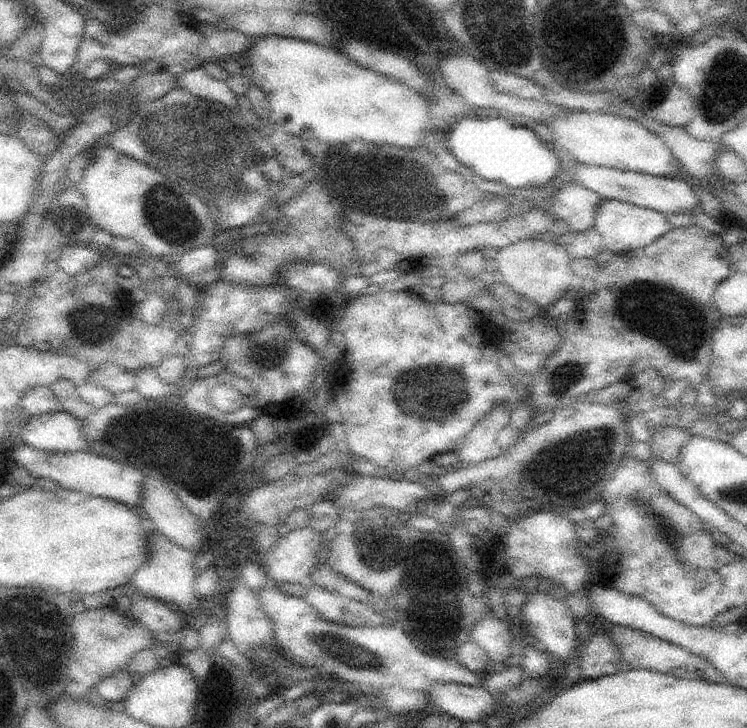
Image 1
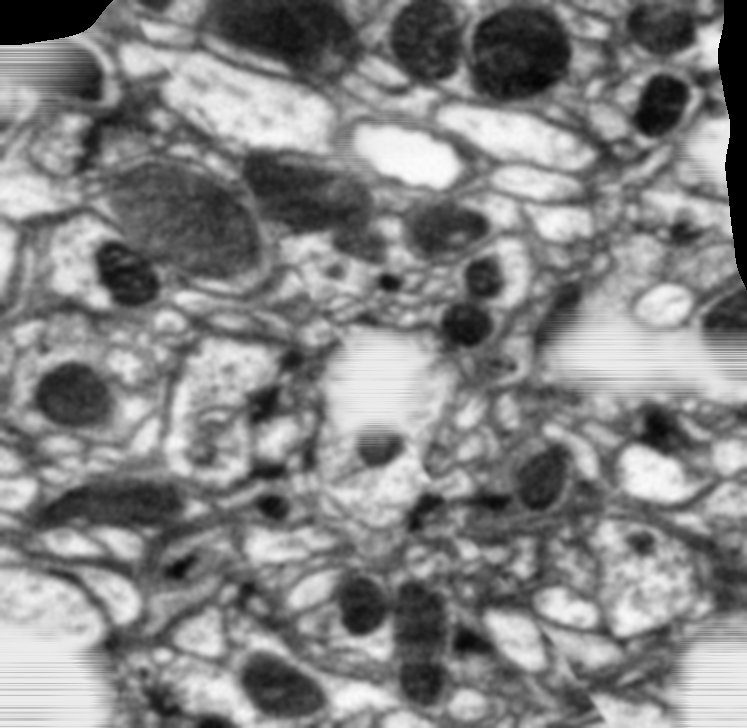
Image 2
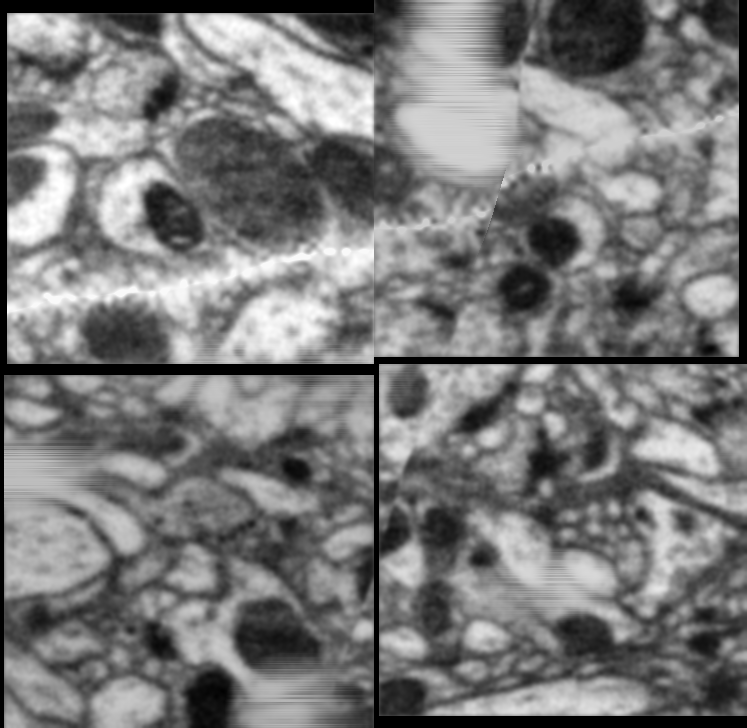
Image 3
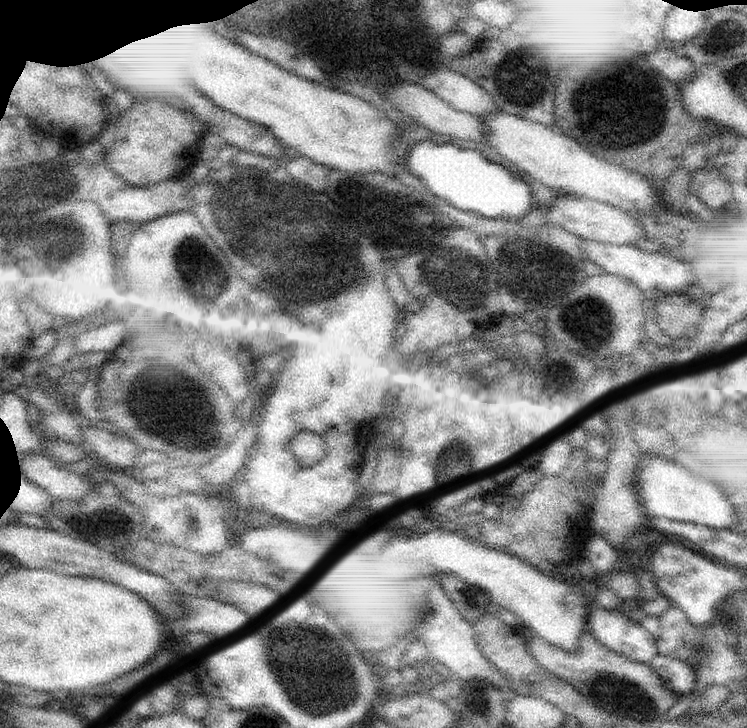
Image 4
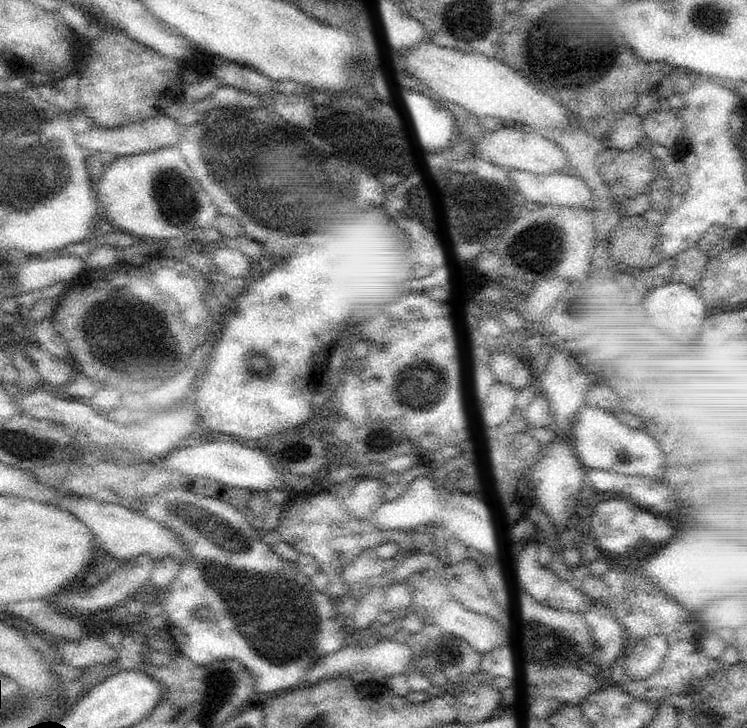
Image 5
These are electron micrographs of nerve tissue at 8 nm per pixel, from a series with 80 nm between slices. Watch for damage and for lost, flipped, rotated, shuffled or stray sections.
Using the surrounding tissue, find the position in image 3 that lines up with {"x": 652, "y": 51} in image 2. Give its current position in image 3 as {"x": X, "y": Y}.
{"x": 728, "y": 42}

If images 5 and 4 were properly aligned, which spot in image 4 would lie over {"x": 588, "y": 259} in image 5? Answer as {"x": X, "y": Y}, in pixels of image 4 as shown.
{"x": 645, "y": 330}

